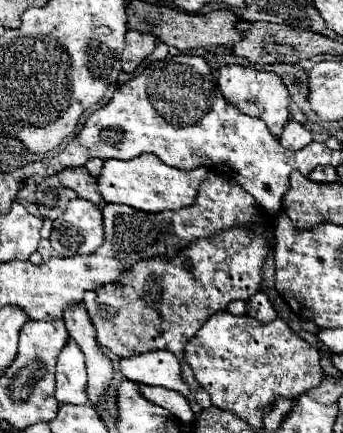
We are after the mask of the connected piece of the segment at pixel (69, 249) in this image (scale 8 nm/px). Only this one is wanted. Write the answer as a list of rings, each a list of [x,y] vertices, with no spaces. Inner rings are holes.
[[[86,199],[70,201],[66,213],[54,221],[50,235],[54,251],[58,251],[62,257],[90,255],[102,245],[102,239],[102,213]]]

